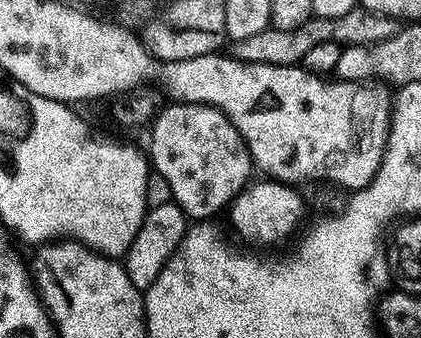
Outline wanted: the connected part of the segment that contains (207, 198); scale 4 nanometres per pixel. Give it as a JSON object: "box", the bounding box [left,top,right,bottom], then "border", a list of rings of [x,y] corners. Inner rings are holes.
{"box":[147,100,254,220],"border":[[[183,100],[172,105],[176,106],[166,107],[161,114],[159,111],[151,123],[152,139],[147,150],[150,166],[166,178],[172,201],[189,219],[208,220],[249,185],[254,163],[248,143],[235,124],[216,107]]]}

